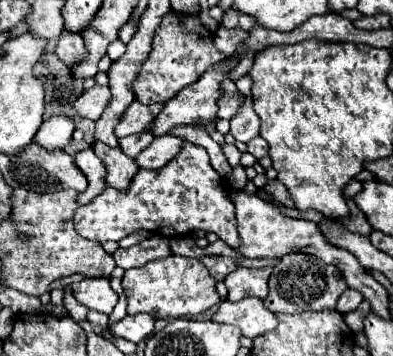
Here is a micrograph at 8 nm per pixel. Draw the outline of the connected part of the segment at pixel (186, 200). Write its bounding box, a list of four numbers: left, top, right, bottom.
[74,142,238,248]

